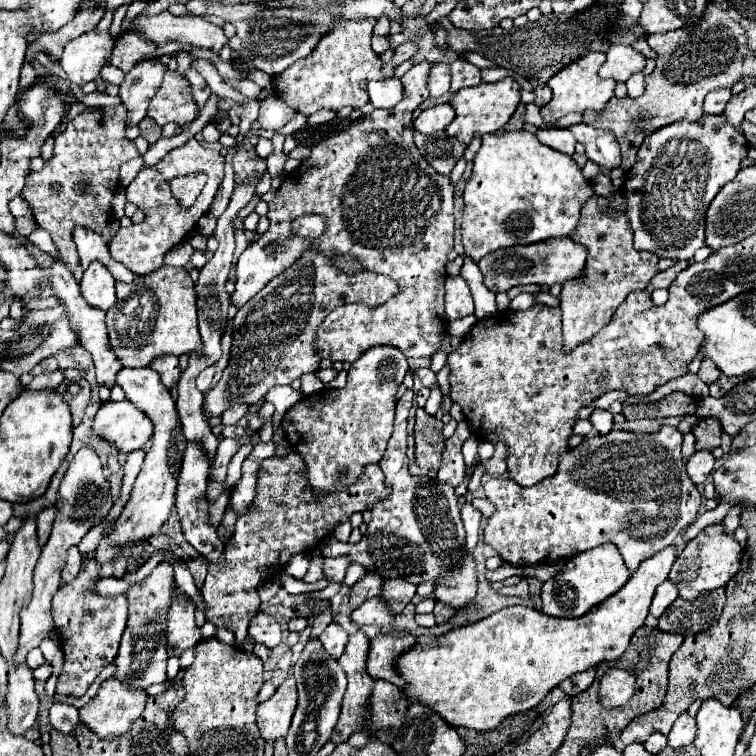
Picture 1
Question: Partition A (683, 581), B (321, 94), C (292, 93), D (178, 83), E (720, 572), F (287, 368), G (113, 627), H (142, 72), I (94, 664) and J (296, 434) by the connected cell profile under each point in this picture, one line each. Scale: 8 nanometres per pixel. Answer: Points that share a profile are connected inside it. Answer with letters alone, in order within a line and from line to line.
A E
B C
D
F
G I
H
J

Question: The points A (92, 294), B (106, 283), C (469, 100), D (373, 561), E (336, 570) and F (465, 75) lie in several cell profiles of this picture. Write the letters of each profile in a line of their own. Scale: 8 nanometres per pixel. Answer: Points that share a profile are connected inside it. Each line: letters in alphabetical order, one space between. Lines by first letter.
A B
C
D
E
F

